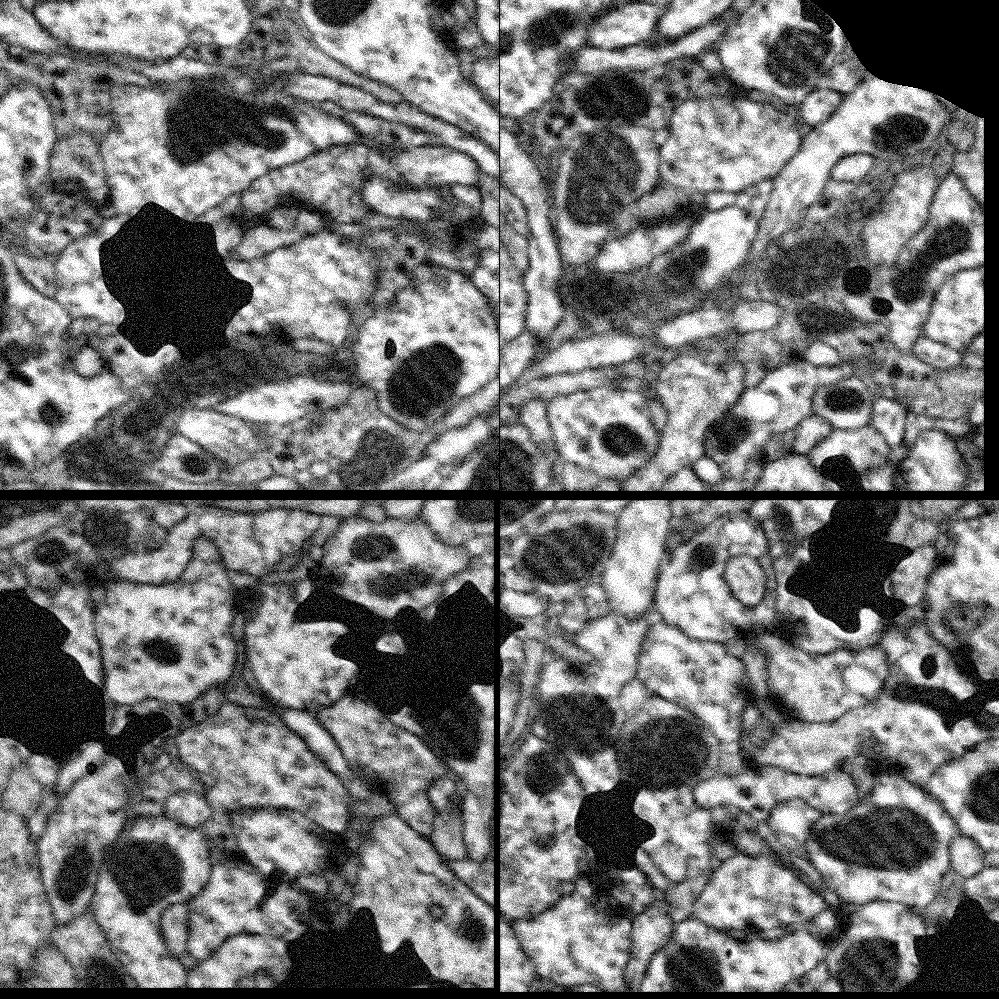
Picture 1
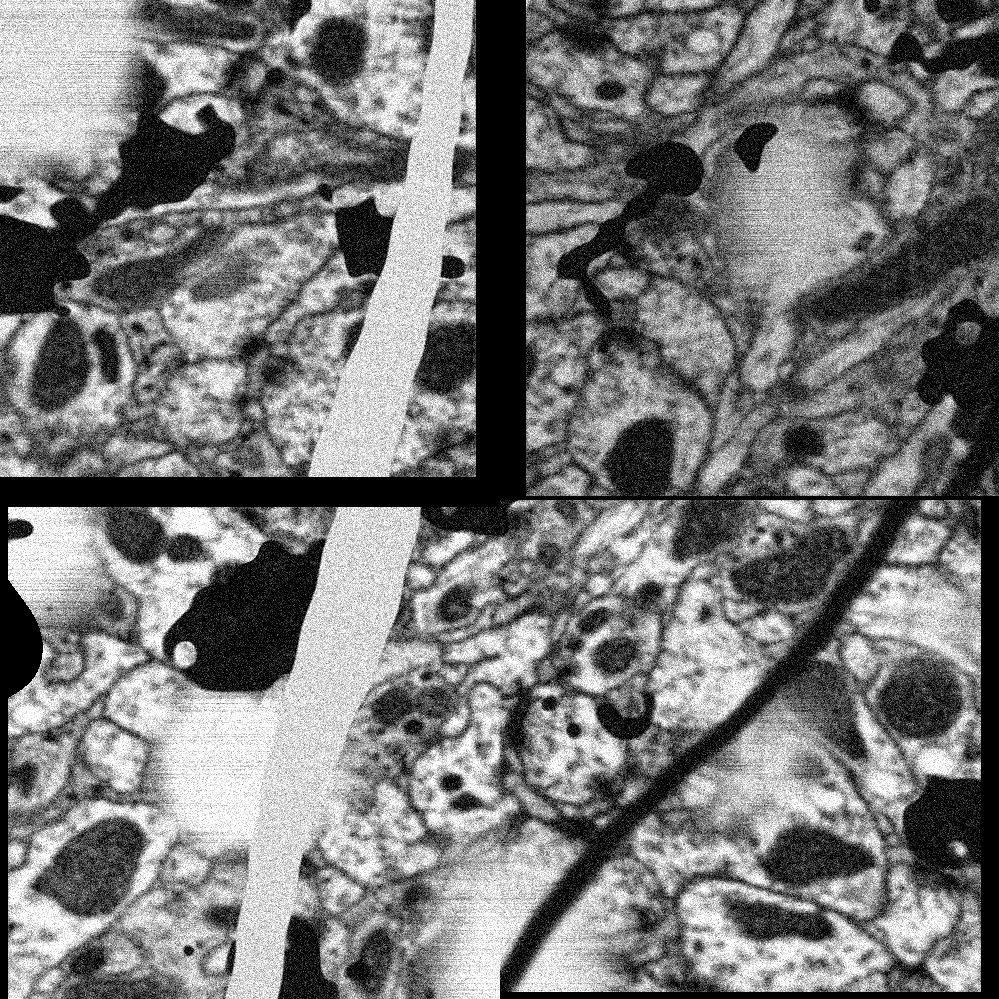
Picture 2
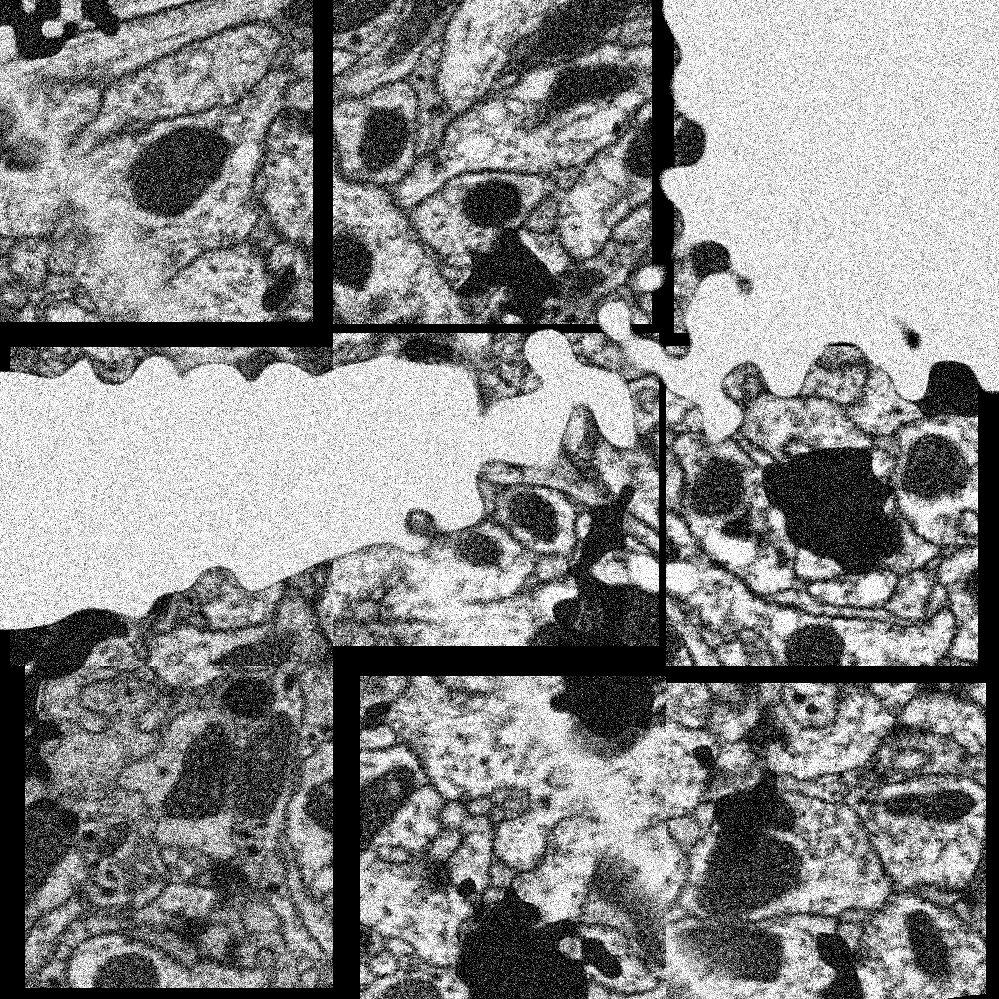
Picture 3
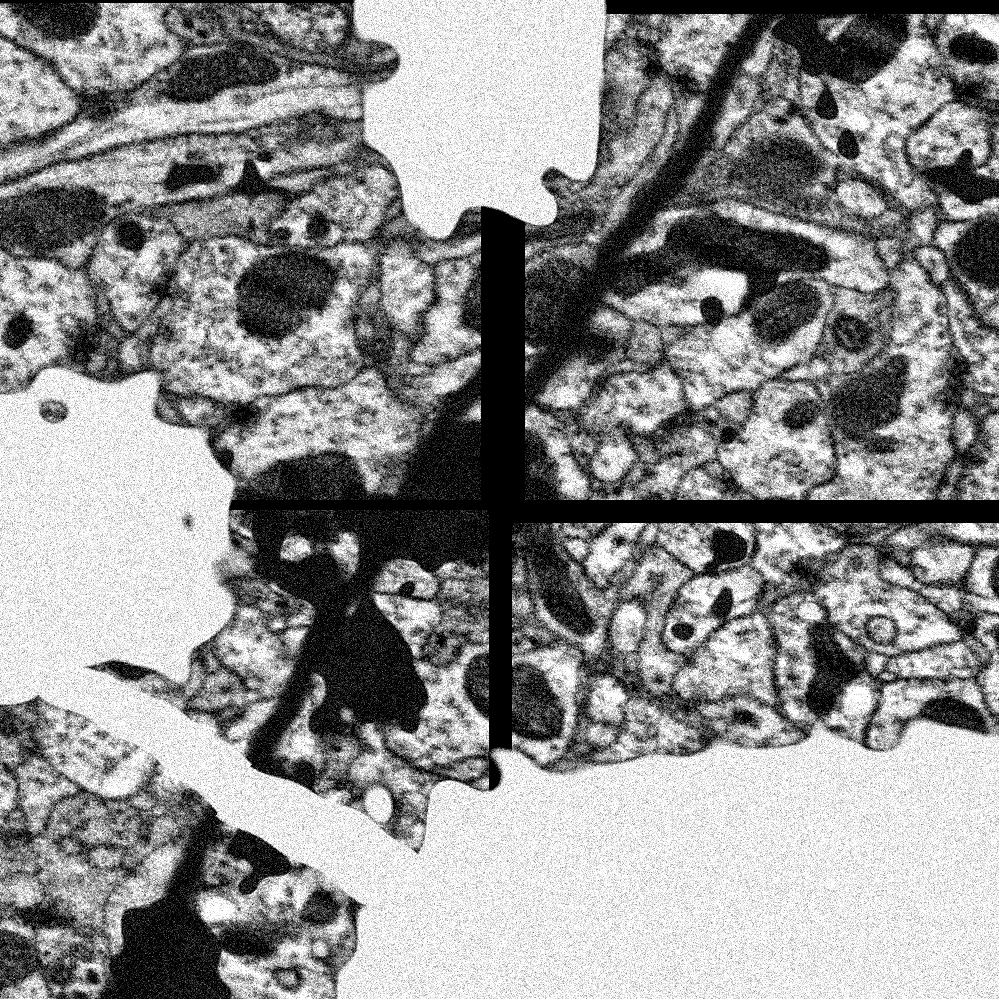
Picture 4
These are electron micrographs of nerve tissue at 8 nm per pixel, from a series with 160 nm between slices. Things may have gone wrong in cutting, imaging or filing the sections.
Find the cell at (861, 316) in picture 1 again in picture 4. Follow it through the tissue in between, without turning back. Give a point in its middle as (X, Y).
(859, 199)

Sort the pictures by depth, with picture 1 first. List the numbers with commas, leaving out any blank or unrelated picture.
1, 2, 3, 4

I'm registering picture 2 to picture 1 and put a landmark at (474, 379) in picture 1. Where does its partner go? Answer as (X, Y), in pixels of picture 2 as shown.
(698, 432)

